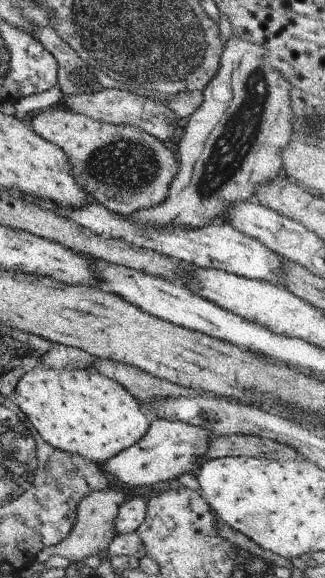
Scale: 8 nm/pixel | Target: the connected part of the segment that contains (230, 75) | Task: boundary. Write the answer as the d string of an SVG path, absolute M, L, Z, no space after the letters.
M233 34L229 39L225 41L225 45L222 47L218 66L215 72L215 77L211 78L211 81L207 82L200 92L202 93L201 103L196 107L196 110L187 118L185 127L182 127L181 137L179 137L178 145L174 147L174 155L178 163L177 173L171 179L166 198L157 205L150 208L139 210L137 212L130 213L127 216L130 220L137 222L138 224L151 224L154 226L181 226L184 228L196 228L203 227L210 224L211 219L215 216L221 216L226 214L226 209L231 202L239 200L251 200L254 194L254 189L261 185L263 182L268 182L277 176L277 170L282 167L282 159L280 158L281 150L287 143L290 142L289 135L292 132L292 114L291 108L289 108L289 90L291 89L290 83L282 76L281 72L278 72L275 68L272 68L266 62L266 51L262 45L256 44L255 41L244 40L239 35Z

